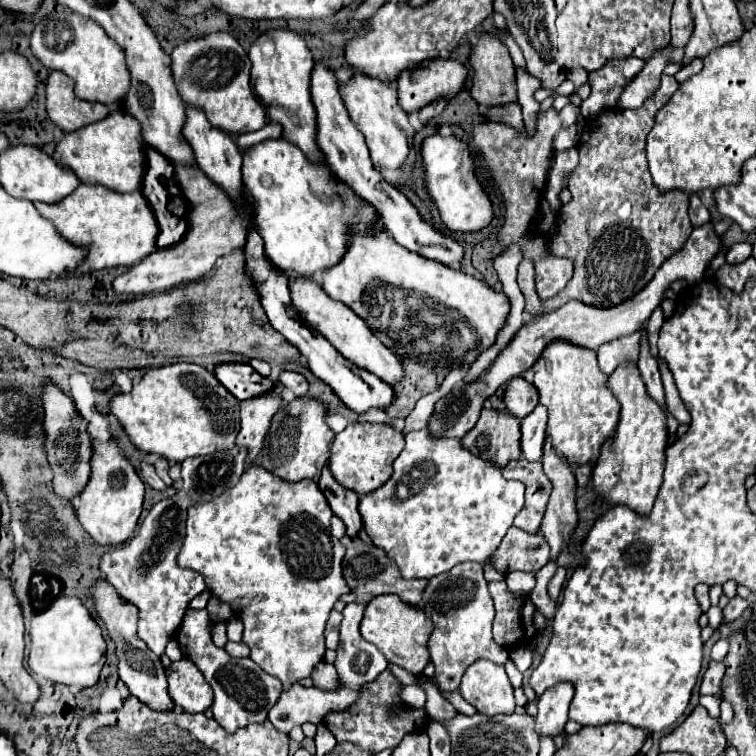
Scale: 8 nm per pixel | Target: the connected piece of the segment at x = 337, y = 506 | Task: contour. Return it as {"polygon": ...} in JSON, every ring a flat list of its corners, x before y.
{"polygon":[[325,464,323,474,319,478,319,488,325,494,333,514,337,514,345,522,347,534,349,536,357,536,357,532,363,528,361,516,359,516,359,510,357,510,357,494,353,490,347,490,345,486,341,486,333,478,331,470,327,468,327,464]]}

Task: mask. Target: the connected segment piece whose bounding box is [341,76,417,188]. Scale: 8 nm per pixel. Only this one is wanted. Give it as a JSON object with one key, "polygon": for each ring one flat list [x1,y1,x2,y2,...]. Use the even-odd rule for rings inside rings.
{"polygon":[[355,76,355,80,341,84,341,92,343,92,343,102,345,102,345,108,351,116,351,120,365,136,373,166,377,170,383,170,383,178,391,186,409,188,411,186,409,180,413,174,405,174,405,172,389,174,389,172,397,172,405,166,411,168,417,164,417,154,413,150,415,128,409,124,407,112,397,102,397,90,391,88,389,84,379,84,379,80,371,80,369,76]]}

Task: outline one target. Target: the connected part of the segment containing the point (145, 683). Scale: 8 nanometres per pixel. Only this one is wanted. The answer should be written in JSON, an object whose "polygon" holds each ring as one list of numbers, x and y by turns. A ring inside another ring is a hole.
{"polygon":[[103,578,91,588,93,590,93,600,99,612,99,618,103,620,111,640,117,644,117,656,119,656,119,676,121,680,127,684,129,692,139,698,145,706,149,706,151,710,157,712,173,712,175,710,175,702,169,696,169,684,167,684,167,676,165,676,165,668,159,660,159,656,155,656,137,636,135,636,135,624,137,624,137,612,135,608,131,608,129,604,123,604,123,600,119,600,115,596,115,590,111,588,111,584,107,584]]}

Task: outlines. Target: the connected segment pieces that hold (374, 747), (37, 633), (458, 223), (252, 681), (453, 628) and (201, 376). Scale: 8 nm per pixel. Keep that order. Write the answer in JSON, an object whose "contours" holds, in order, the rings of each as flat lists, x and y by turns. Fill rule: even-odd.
{"contours":[[[385,670,379,676,379,680,375,680,375,684,367,684,367,688,363,690,361,700,351,710,347,710,343,714,327,716,325,726,333,732,337,742,355,742,355,744,363,746,365,750,381,752,385,748,397,746,403,740,405,734,423,730,427,726,427,712,407,706,401,700,401,684,399,684,399,680,393,676,391,670],[349,720,355,724,353,730,347,728]],[[59,596,51,606,33,618,25,618,25,626,29,630,31,620,31,650,29,650,29,668,57,684,65,686,95,686,101,668,105,664,107,642,99,624,91,618,89,610,75,596]],[[433,134,423,140,421,156,427,172,427,188,439,208,445,226,453,232,477,232,489,226,489,222,493,220,493,204,475,176,475,164,469,146,455,136]],[[207,610,187,612,181,628,177,630,177,642,183,650,183,656,193,660,195,666,203,672,205,680,215,692,215,702,211,706,215,720,227,730,235,732,245,728,251,722,265,722,269,710,275,706,283,686,275,676,263,672,251,658,231,658,223,648,217,648,211,640,211,620]],[[463,562,451,572,443,572,429,580,423,592,423,612,433,620,433,634,429,640,431,662,435,664,435,678,445,690,457,690,461,676,467,666,475,660,491,660,499,666,507,662,507,650,495,644,491,636,491,622,495,618,493,598,487,590,487,580,483,578,483,564]],[[189,362,147,370,129,394,111,400,111,412,139,450,159,454,171,464,233,448,239,432,239,400,227,392,213,372]]]}

